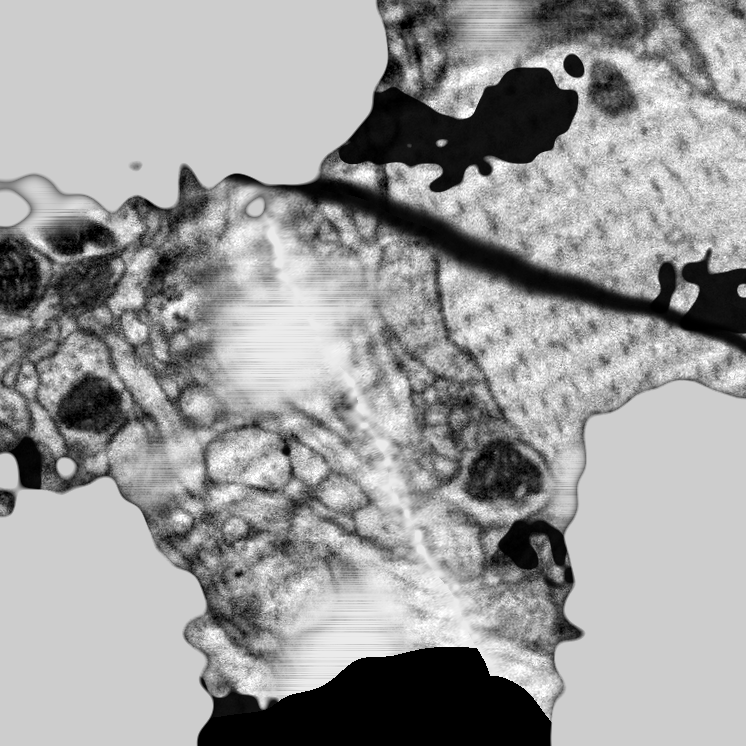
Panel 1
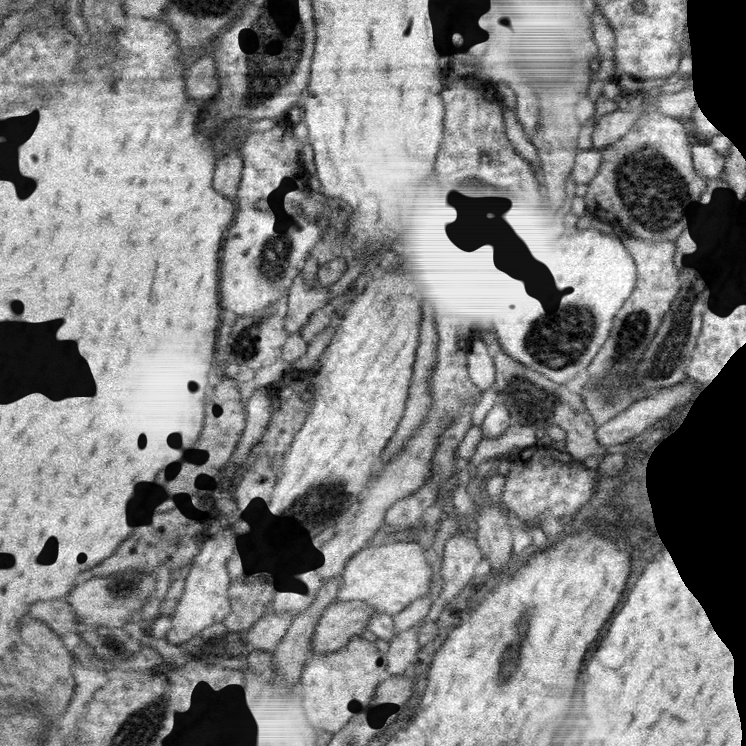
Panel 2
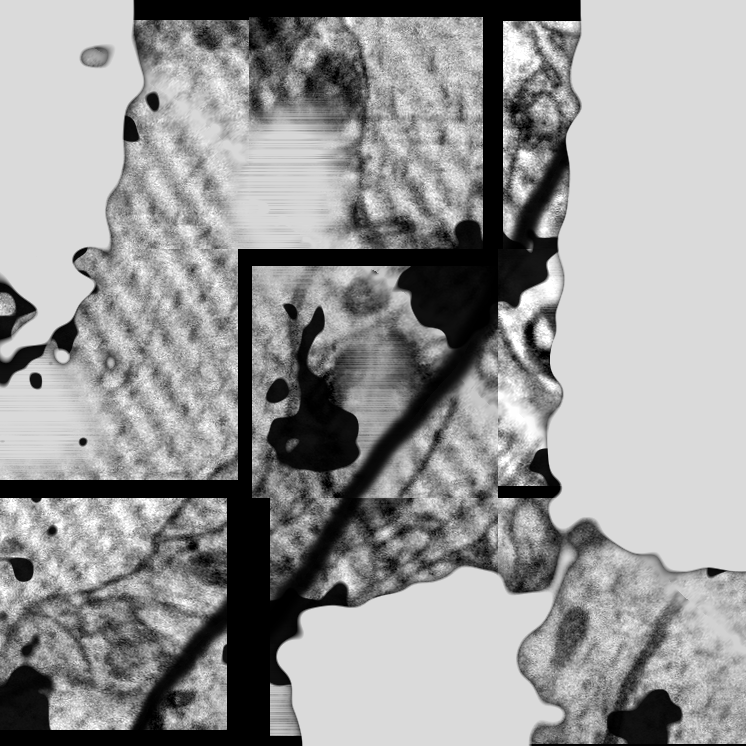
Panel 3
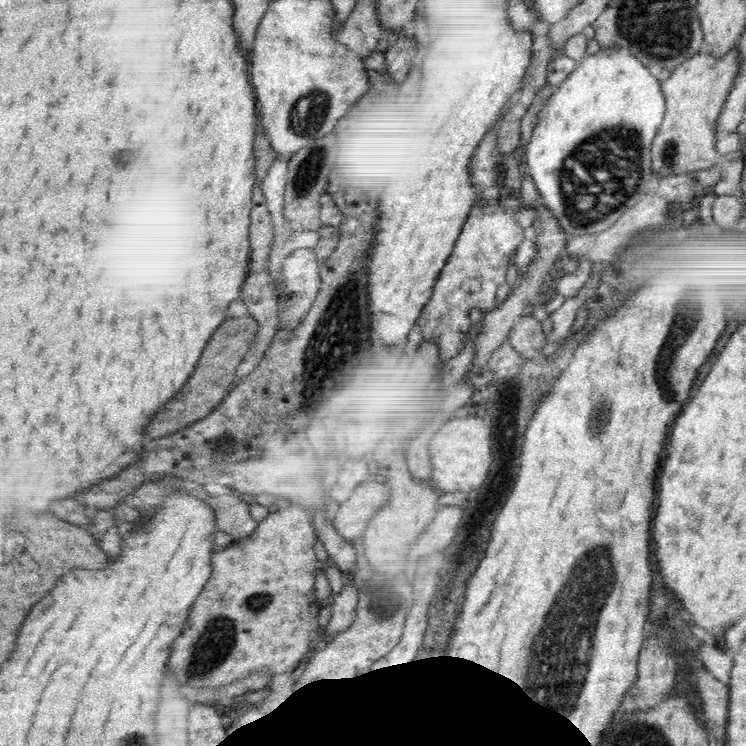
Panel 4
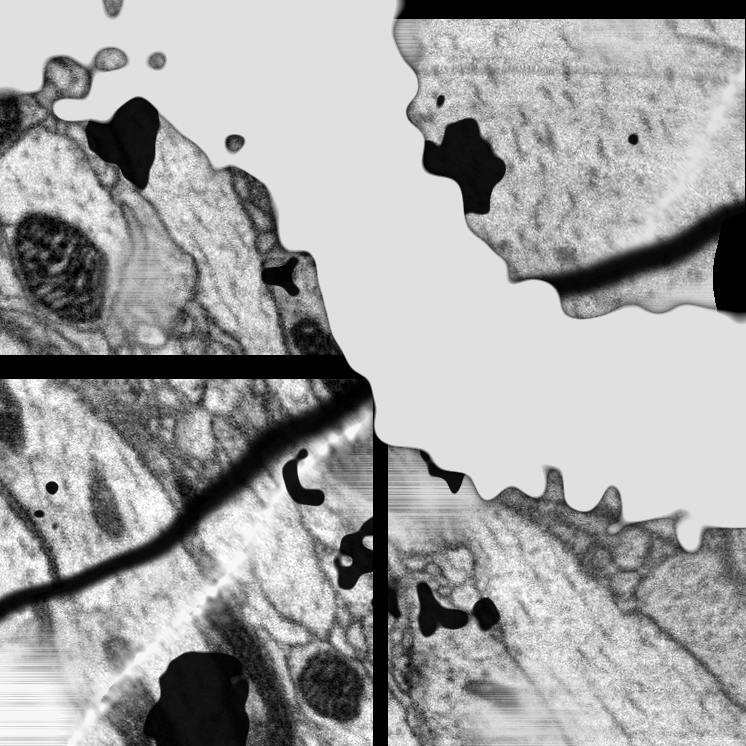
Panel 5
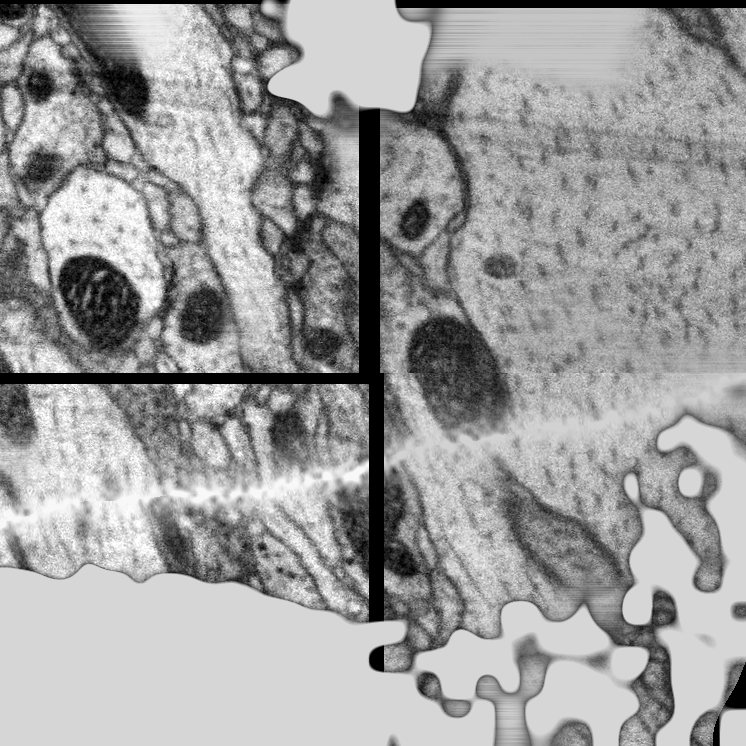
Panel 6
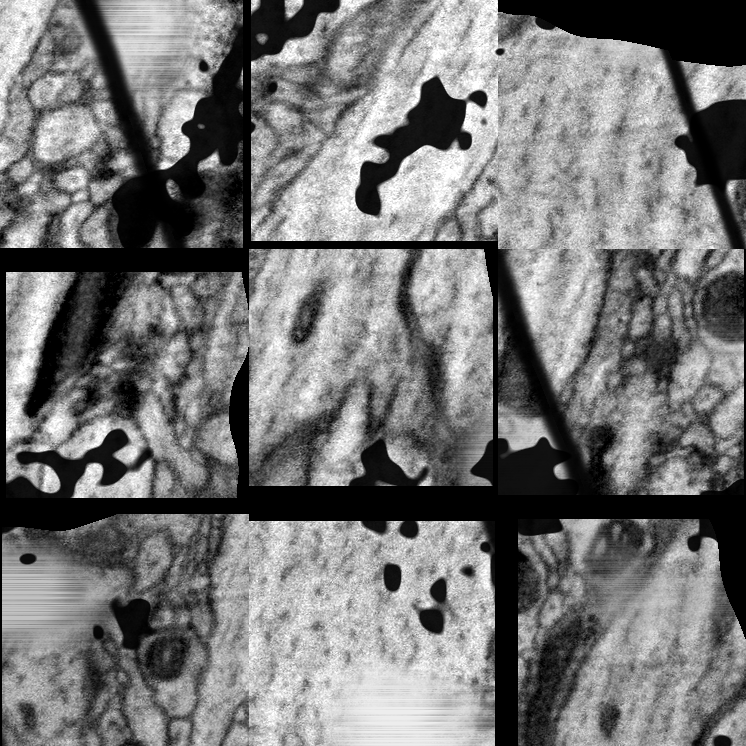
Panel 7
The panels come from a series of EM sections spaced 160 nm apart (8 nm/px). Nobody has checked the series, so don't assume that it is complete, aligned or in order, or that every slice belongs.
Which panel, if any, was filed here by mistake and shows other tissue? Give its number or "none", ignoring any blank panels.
none

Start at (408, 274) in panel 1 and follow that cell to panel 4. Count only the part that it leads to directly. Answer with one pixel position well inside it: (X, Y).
(215, 378)

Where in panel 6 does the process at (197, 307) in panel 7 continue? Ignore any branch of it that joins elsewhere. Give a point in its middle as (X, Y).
(5, 67)

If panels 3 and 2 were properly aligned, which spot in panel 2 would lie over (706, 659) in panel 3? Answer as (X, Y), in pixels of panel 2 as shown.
(668, 615)

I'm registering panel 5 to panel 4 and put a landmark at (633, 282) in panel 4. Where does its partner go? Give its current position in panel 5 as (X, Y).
(67, 410)

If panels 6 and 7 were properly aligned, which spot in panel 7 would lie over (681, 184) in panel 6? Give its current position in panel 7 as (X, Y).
(553, 180)

